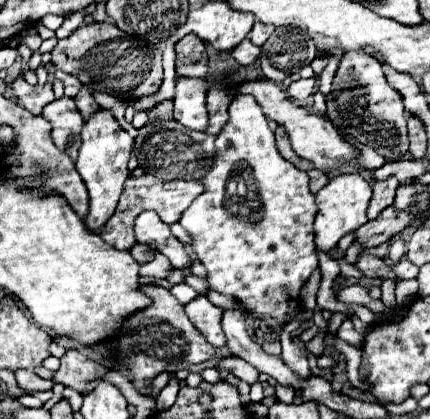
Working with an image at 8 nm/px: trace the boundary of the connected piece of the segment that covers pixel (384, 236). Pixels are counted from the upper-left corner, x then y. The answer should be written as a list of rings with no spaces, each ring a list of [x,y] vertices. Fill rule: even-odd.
[[[390,206],[380,214],[380,218],[360,226],[354,232],[354,240],[362,246],[362,250],[380,246],[388,242],[392,236],[396,236],[398,232],[402,232],[412,222],[412,212],[414,212],[412,208],[406,208],[404,212],[396,212],[394,206]]]

